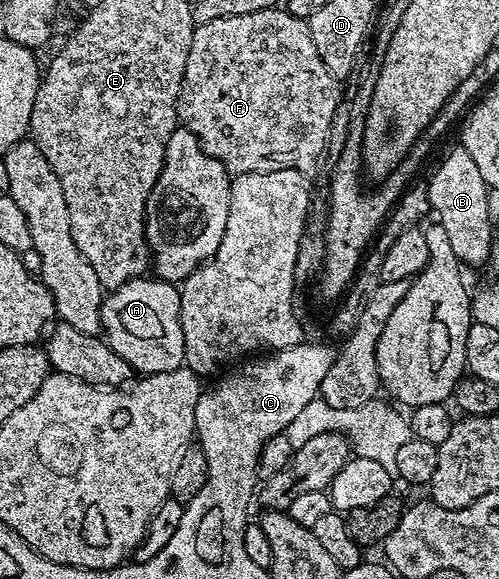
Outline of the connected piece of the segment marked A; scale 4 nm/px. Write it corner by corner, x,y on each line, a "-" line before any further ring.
139,277
137,279
129,279
124,285
113,288
102,301
102,328
104,330
104,338
106,342
110,344
110,348
120,357
124,357
124,361
128,361
130,367
135,372
142,371
138,373
141,373
143,376
164,373
165,371
176,371
185,364
186,341
184,339
184,329
182,328
182,296
179,288
173,283
166,282
165,279
159,279
157,277

